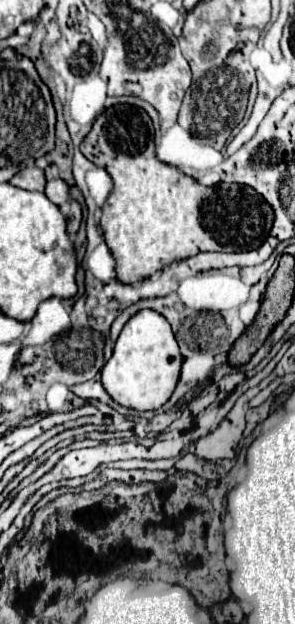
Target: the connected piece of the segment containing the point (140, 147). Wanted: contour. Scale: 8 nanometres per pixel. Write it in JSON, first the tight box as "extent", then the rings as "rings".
{"extent":[81,104,275,284],"rings":[[[117,104],[97,116],[91,132],[81,144],[81,152],[95,164],[109,172],[115,182],[113,192],[101,210],[103,238],[117,262],[117,278],[125,284],[141,282],[163,266],[175,260],[191,258],[199,252],[247,252],[259,248],[275,222],[275,212],[261,194],[243,184],[229,184],[229,188],[207,188],[183,174],[175,166],[159,162],[155,156],[155,130],[149,114],[131,104]]]}

